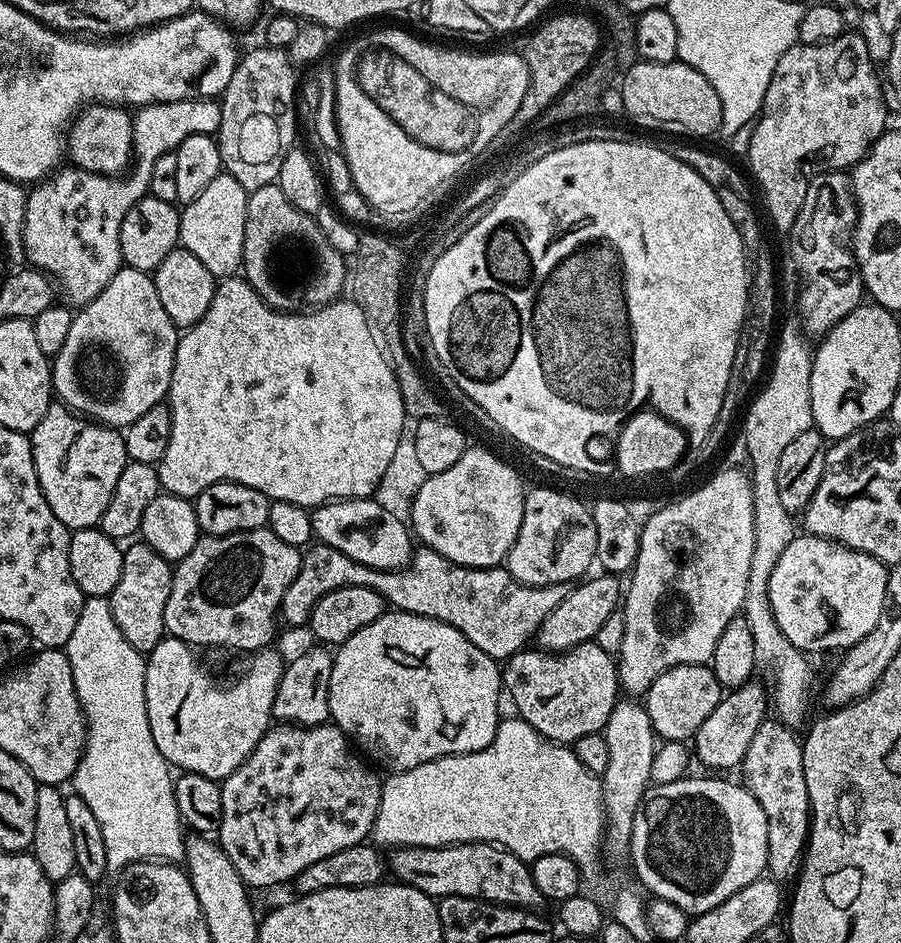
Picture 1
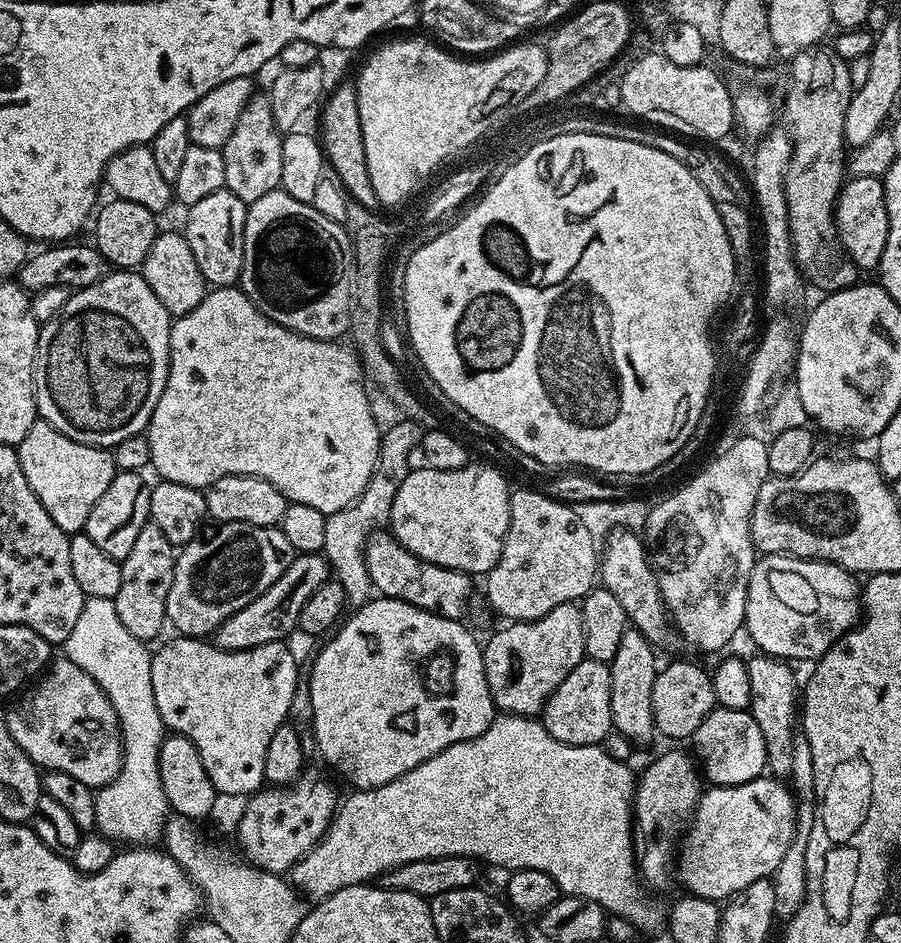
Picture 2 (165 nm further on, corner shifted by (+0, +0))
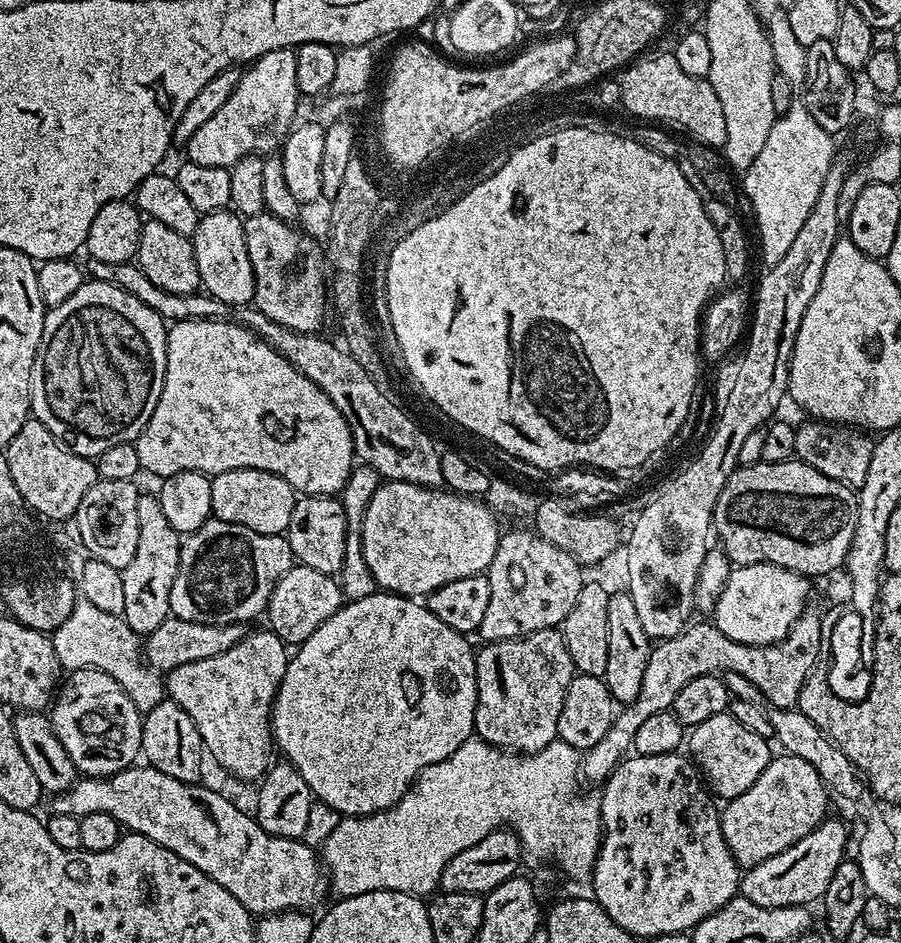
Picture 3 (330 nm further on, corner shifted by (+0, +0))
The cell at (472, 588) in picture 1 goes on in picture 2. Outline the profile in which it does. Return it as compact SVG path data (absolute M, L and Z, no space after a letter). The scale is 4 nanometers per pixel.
M301 552L293 555L290 566L286 566L282 578L278 578L278 582L274 582L274 586L270 586L265 592L258 594L258 598L254 598L254 602L250 602L250 606L242 606L242 610L238 610L238 614L226 618L226 622L222 622L222 626L218 626L212 633L211 643L227 652L237 652L257 648L266 642L275 640L287 641L289 639L287 636L292 631L294 633L297 631L302 606L306 606L310 594L314 594L314 590L322 587L328 579L330 579L329 564L321 553Z

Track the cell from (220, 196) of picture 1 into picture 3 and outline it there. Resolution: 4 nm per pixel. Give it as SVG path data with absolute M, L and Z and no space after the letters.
M232 210L205 212L190 239L203 291L227 304L251 305L256 298L254 270L246 250L244 220Z

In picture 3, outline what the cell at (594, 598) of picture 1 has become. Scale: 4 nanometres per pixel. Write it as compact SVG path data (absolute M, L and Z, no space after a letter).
M538 630L513 640L494 640L474 656L474 732L495 748L517 754L537 752L557 739L558 714L574 669L563 631Z

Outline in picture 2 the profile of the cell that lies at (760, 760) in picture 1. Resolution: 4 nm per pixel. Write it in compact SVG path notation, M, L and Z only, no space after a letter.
M756 654L747 665L752 699L750 711L754 722L758 722L758 730L762 730L762 742L766 742L767 771L776 778L791 777L794 762L792 739L798 726L798 684L796 688L793 665L767 654Z

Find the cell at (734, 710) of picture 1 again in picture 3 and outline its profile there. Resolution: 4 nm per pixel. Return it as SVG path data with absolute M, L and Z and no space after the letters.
M727 711L695 725L686 740L687 751L707 787L724 802L738 798L738 794L746 794L746 790L758 782L758 774L762 774L774 758L768 744L765 737L746 730L746 726L742 726L742 722L735 720Z

